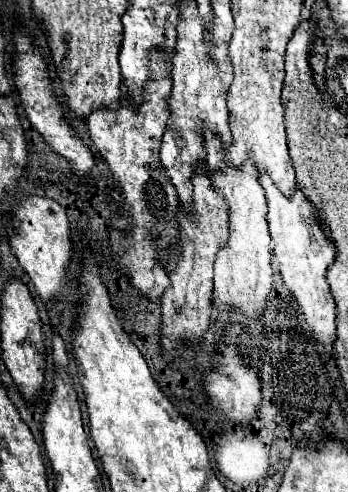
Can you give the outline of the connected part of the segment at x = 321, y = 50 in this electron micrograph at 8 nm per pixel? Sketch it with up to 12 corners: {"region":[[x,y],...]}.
{"region":[[322,39],[316,43],[310,59],[314,81],[324,91],[326,47]]}

